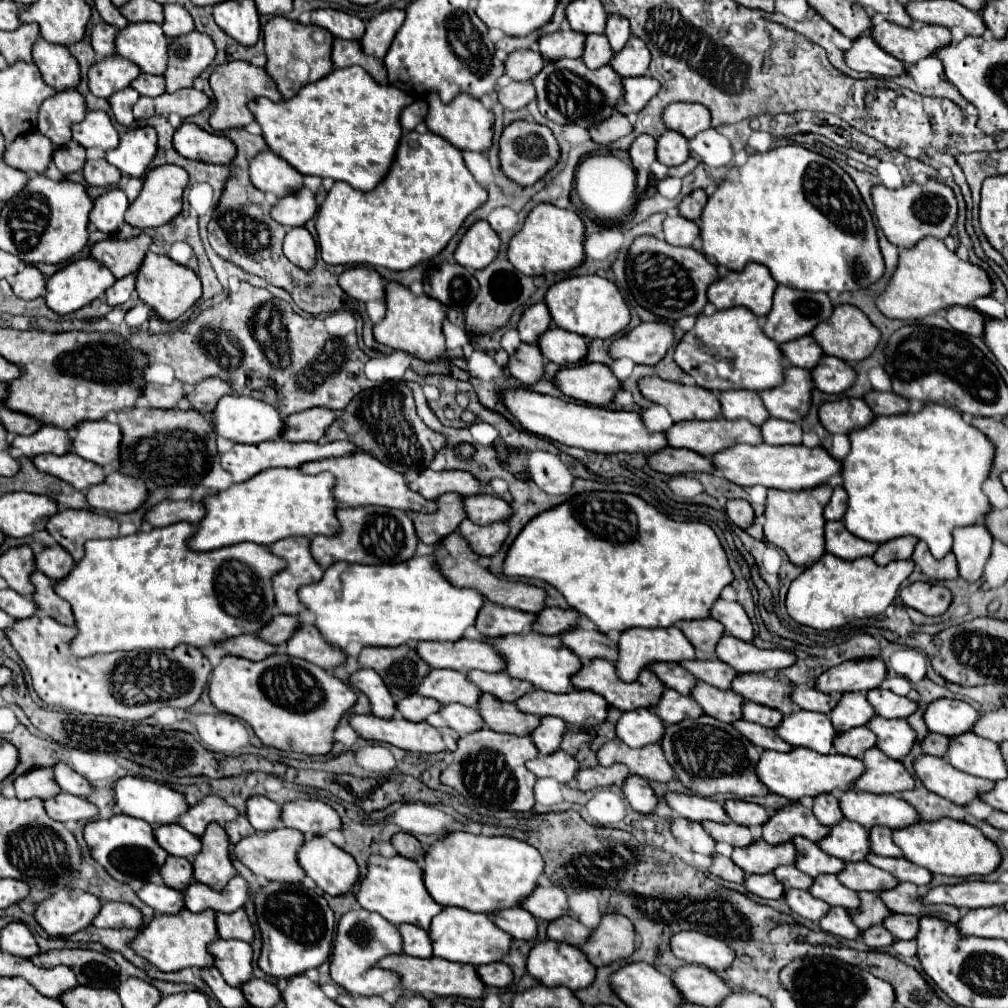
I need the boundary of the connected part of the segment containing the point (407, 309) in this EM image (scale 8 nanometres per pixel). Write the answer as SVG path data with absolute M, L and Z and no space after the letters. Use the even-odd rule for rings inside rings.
M393 282L387 286L385 304L387 304L387 314L383 322L373 326L373 336L379 344L385 344L393 350L403 350L425 362L435 362L445 356L447 344L445 344L445 334L443 334L443 320L447 314L441 302L429 296L415 296L409 288Z

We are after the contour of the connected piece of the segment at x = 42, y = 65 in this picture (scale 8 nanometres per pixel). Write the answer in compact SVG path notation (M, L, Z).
M37 40L33 48L33 60L43 80L49 86L53 86L57 92L77 88L81 80L81 70L79 62L75 60L75 56L69 52L67 46L57 46L45 40Z

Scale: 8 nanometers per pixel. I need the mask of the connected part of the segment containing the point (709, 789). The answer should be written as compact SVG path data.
M703 714L697 718L697 724L695 720L667 724L665 736L659 744L671 768L675 770L675 776L683 782L687 790L699 796L709 798L715 794L731 794L735 798L749 798L765 796L769 792L755 774L755 764L761 756L761 748L741 736L731 724Z

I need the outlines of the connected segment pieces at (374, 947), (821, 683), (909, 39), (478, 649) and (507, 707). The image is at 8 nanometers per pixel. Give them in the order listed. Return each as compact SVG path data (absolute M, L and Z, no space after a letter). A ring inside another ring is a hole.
M363 908L351 910L343 914L337 924L337 938L331 954L331 978L351 996L381 996L387 990L403 990L397 972L375 966L389 954L401 954L401 934L397 932L397 926L375 912L365 912Z
M861 658L861 660L847 660L839 666L825 670L817 680L815 686L819 692L825 694L843 694L843 692L869 692L877 688L885 680L885 662L879 658Z
M881 22L879 26L873 26L869 34L885 52L897 56L897 60L905 64L915 64L917 60L951 42L951 34L947 28L931 24L905 28L893 22Z
M455 640L455 642L417 642L417 652L431 668L451 668L459 672L483 670L499 672L505 668L503 658L485 640Z
M481 694L477 710L487 728L495 732L507 732L515 736L529 736L533 728L539 726L539 716L529 716L517 710L515 704L497 700L495 696Z

